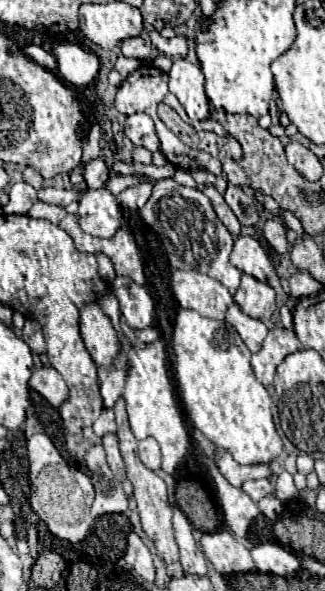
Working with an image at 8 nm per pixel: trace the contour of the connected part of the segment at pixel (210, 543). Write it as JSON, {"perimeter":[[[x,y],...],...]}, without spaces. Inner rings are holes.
{"perimeter":[[[216,531],[216,533],[202,533],[202,549],[214,569],[222,575],[230,573],[246,573],[254,571],[254,561],[250,551],[230,533],[230,531]]]}

